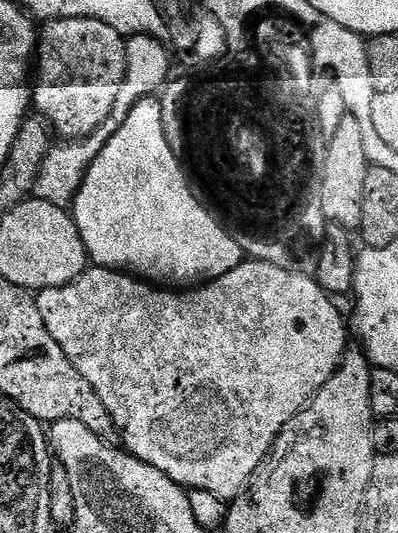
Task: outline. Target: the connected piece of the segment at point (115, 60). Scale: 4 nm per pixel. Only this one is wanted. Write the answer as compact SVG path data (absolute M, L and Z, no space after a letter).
M70 17L69 19L50 19L39 28L38 31L38 71L40 67L40 80L35 80L32 87L31 106L35 114L44 120L53 132L61 140L71 141L74 139L85 139L90 133L94 133L108 117L110 111L114 109L114 103L118 101L118 93L122 90L122 81L126 81L126 39L118 33L118 29L110 29L106 21L101 19L87 19L86 17Z

